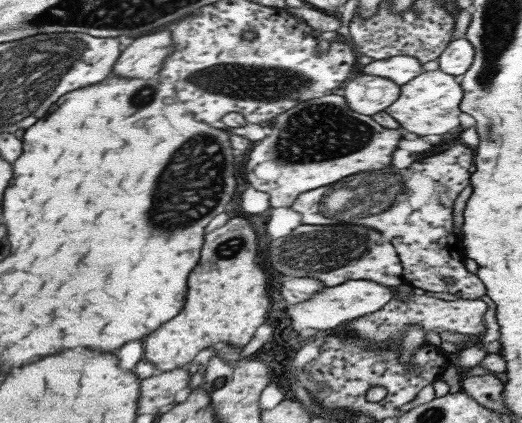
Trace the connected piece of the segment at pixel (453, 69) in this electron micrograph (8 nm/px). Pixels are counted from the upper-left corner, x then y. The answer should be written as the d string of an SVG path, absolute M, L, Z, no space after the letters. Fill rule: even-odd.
M465 39L451 40L437 58L438 68L446 74L464 74L473 60L473 46Z

